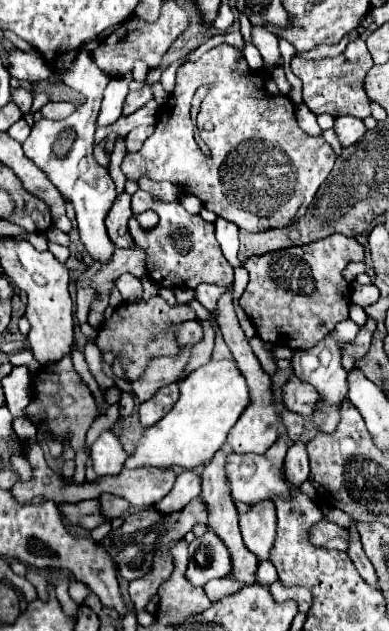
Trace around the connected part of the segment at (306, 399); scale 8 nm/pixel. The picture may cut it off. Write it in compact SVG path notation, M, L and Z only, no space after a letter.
M292 377L284 383L282 387L282 403L286 409L298 413L298 415L304 415L304 417L310 417L316 403L318 403L320 395L318 391L308 385L306 381L300 381L298 377Z

